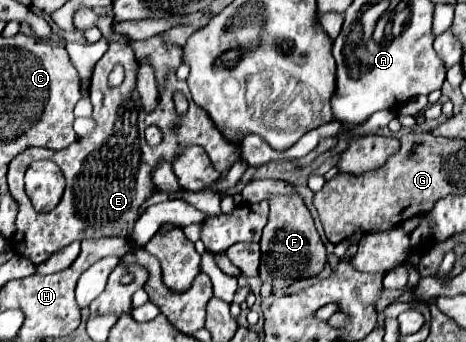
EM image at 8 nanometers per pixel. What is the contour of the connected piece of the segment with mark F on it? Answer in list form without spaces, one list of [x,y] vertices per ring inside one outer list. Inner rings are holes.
[[[268,196],[270,216],[264,226],[264,234],[260,240],[262,264],[260,264],[260,280],[270,282],[274,290],[288,288],[294,280],[312,278],[322,272],[328,262],[326,246],[320,234],[314,228],[314,220],[300,196]]]

